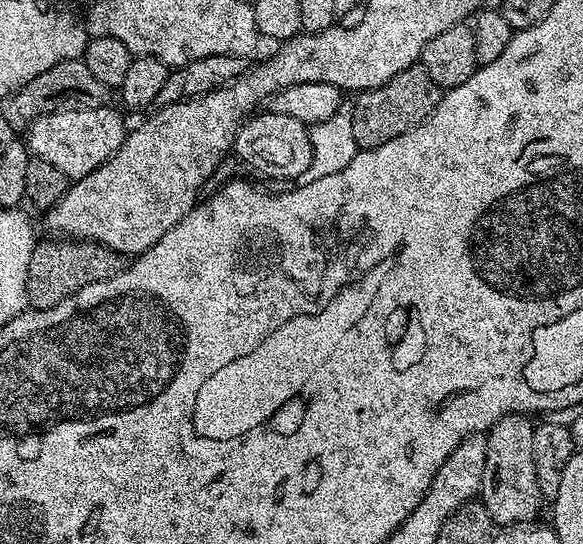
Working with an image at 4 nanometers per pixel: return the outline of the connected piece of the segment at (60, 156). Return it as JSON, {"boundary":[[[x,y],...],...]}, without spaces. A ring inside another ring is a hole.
{"boundary":[[[67,106],[58,109],[57,112],[44,114],[30,124],[24,136],[25,143],[37,159],[52,162],[52,166],[64,170],[70,181],[84,178],[92,174],[92,170],[96,170],[101,164],[108,162],[108,158],[112,158],[112,154],[120,150],[120,146],[127,138],[128,124],[122,121],[122,116],[116,109],[110,107]]]}

